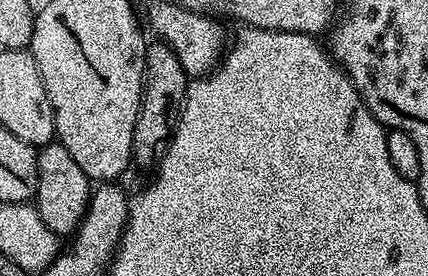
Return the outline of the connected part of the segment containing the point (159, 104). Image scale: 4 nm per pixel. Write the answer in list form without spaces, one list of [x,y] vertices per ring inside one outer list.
[[[152,41],[144,48],[144,91],[140,94],[138,117],[134,121],[132,163],[155,168],[166,153],[168,140],[174,130],[174,116],[184,105],[190,76],[182,69],[178,57],[165,43]]]

